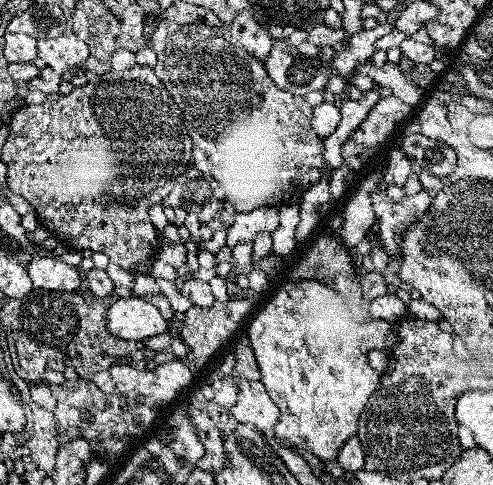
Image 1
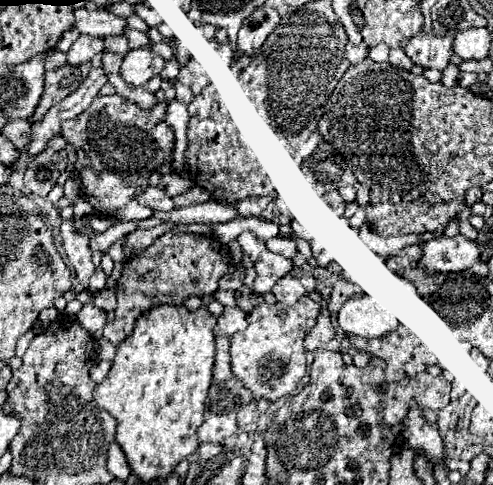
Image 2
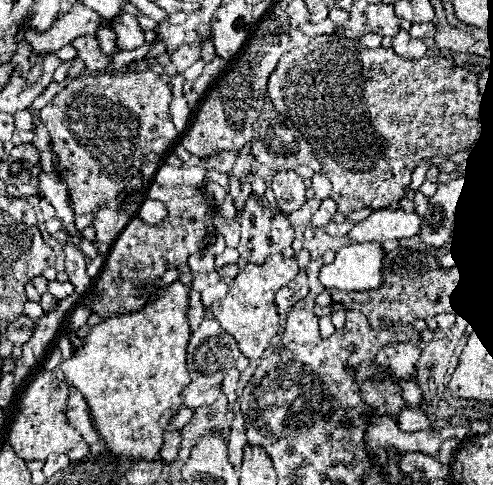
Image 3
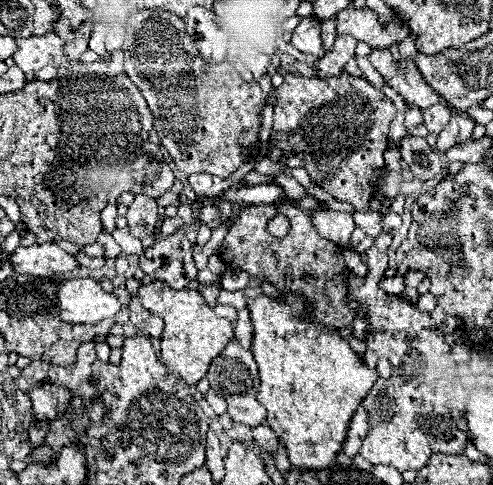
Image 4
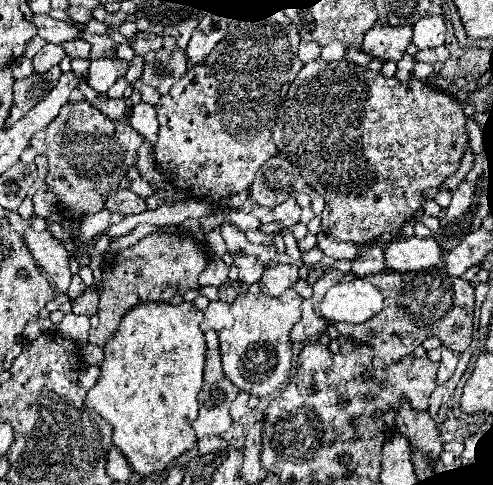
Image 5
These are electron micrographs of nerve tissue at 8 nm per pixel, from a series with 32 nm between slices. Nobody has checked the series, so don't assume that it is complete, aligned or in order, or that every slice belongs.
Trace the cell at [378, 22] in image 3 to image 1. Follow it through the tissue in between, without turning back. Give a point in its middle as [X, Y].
[67, 52]

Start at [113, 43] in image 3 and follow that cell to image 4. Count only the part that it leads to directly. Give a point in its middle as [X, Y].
[329, 32]

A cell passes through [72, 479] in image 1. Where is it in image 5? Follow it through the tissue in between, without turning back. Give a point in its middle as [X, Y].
[423, 435]

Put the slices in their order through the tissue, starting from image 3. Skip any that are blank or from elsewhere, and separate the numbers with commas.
3, 4, 2, 5, 1

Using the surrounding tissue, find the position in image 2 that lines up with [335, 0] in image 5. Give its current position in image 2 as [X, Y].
[386, 2]

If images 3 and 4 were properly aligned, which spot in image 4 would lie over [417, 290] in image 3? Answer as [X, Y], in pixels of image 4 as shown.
[23, 326]

